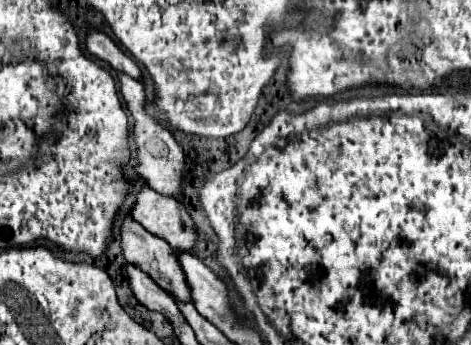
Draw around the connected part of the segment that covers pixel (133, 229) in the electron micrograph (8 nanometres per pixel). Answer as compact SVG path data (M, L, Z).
M126 214L124 220L122 220L122 226L120 226L120 242L122 242L122 252L124 252L126 262L132 262L132 264L140 266L160 288L172 292L176 298L180 298L184 302L190 300L190 286L186 284L186 278L180 270L176 254L166 240L162 240L162 238L154 236L152 232L144 230L144 226L134 222L134 218Z

